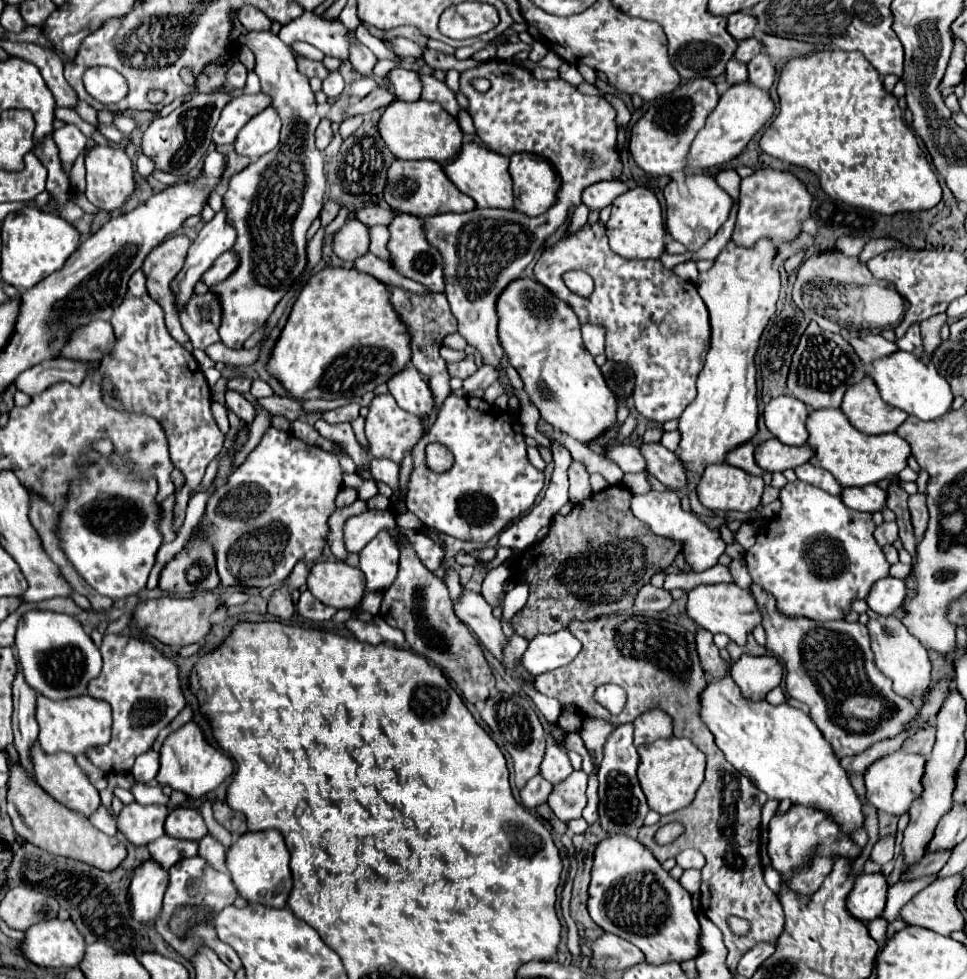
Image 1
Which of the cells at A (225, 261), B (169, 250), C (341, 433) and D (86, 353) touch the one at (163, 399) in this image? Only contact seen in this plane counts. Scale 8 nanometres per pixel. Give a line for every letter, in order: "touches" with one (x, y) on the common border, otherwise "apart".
A: apart
B: touches (163, 314)
C: apart
D: touches (114, 341)

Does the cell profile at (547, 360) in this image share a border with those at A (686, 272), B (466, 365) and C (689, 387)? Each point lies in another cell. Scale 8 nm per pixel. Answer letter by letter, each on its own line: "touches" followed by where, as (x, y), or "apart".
A: apart
B: apart
C: touches (558, 298)

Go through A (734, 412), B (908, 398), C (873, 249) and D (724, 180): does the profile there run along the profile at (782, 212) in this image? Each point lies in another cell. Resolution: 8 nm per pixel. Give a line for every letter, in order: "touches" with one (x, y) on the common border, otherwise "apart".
A: touches (755, 242)
B: apart
C: apart
D: touches (739, 188)

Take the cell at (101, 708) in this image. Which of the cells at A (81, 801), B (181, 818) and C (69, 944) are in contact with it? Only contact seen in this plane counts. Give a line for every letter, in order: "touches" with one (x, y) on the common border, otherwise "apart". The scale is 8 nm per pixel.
A: touches (55, 752)
B: apart
C: apart

